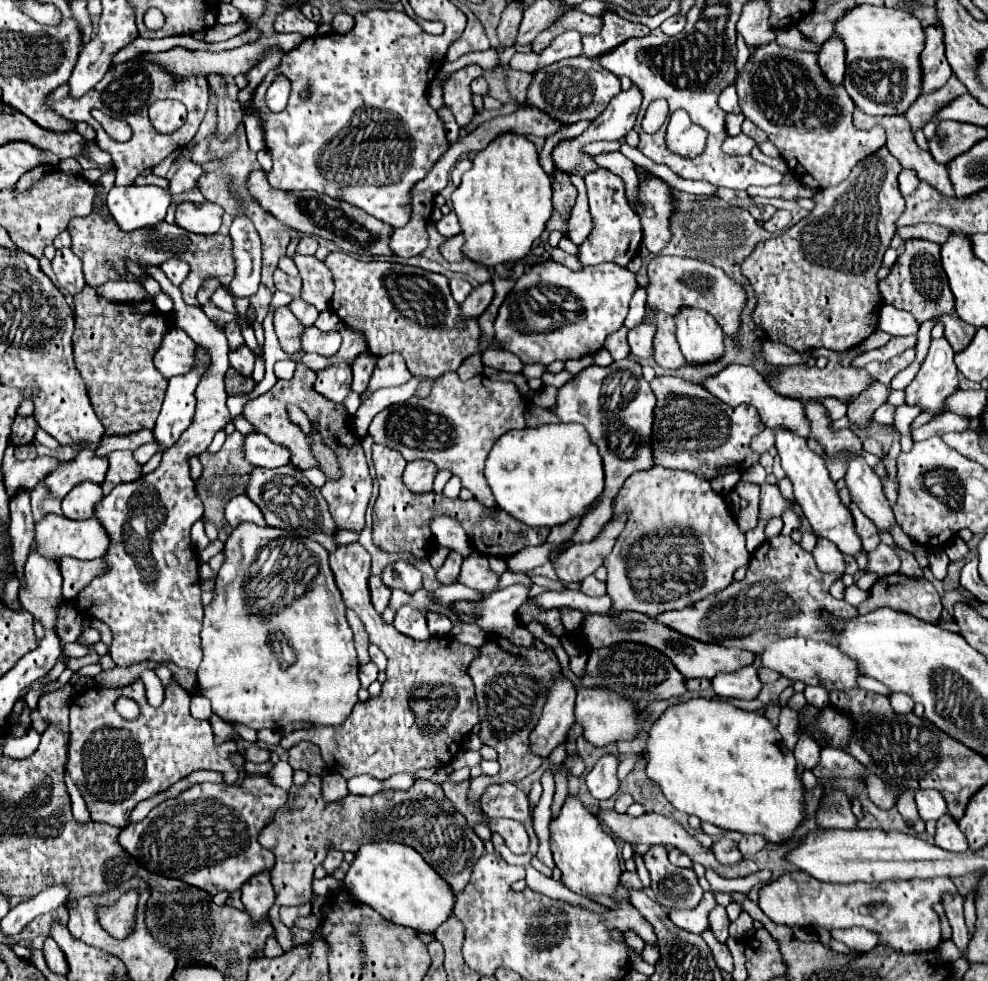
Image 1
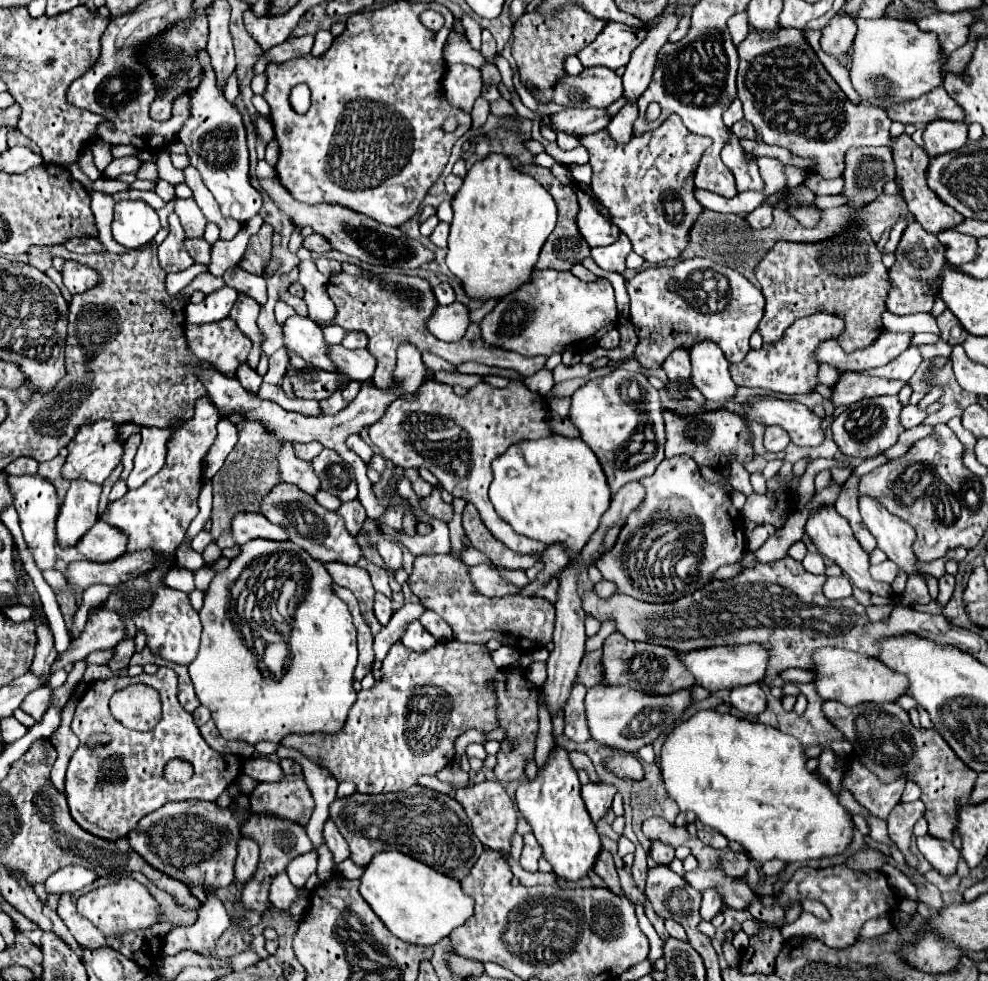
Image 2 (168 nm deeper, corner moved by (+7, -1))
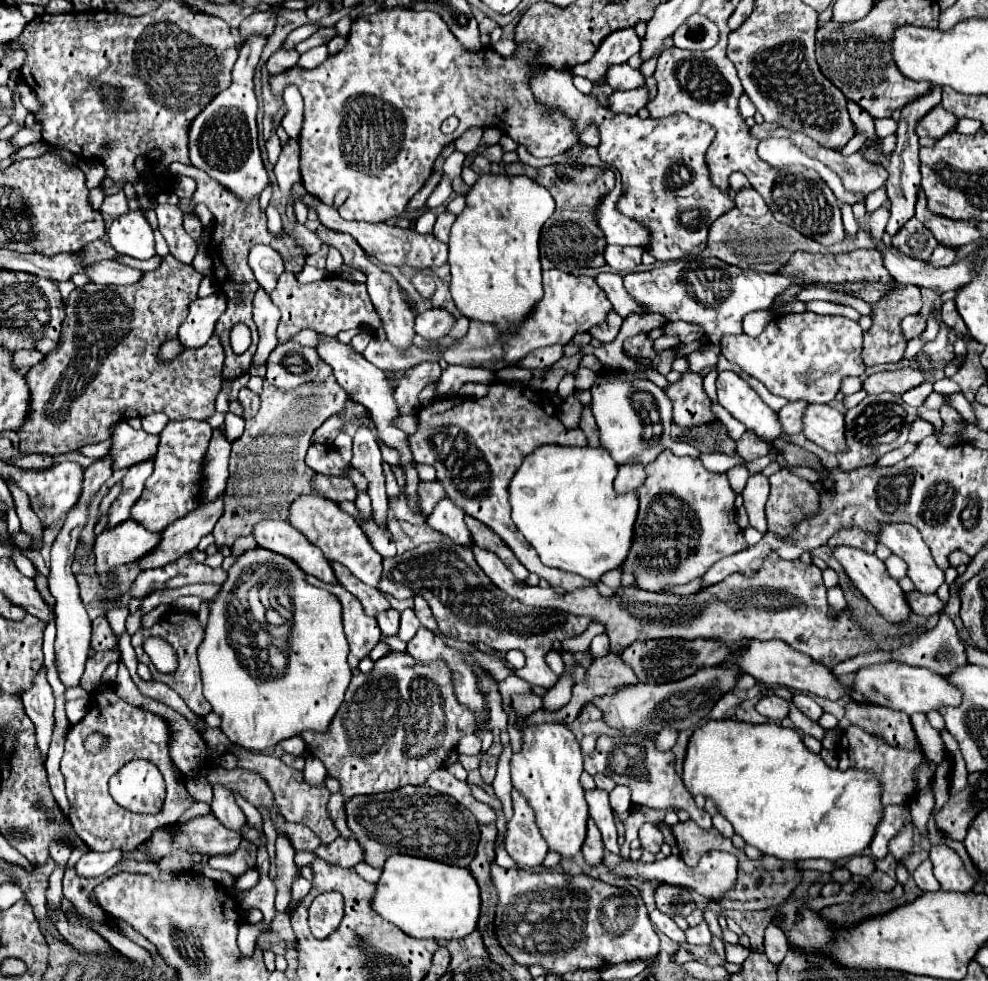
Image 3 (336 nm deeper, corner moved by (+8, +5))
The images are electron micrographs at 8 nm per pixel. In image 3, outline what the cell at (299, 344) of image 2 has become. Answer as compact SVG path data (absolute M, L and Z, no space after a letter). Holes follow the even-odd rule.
M319 336L319 338L321 338L321 342L317 346L319 356L323 356L323 360L327 360L327 364L331 364L335 378L347 390L347 394L351 392L351 388L355 388L355 392L359 392L359 404L363 404L371 412L373 424L377 426L377 440L383 442L383 444L387 444L389 448L395 448L399 452L399 466L405 472L405 490L403 490L403 494L409 500L411 512L423 514L421 508L419 508L419 490L417 490L417 486L419 486L421 480L419 480L419 474L417 474L417 468L415 468L415 460L413 460L413 454L411 454L411 448L409 448L409 434L405 434L403 430L399 430L395 426L395 420L401 414L399 414L397 402L393 398L393 384L385 378L383 370L379 370L373 364L369 364L349 344L341 344L337 338L327 338L327 336Z

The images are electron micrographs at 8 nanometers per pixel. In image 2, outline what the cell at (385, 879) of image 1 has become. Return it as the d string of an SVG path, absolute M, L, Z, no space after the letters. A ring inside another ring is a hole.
M402 852L374 854L360 876L360 894L396 938L420 946L432 946L440 938L446 938L454 928L464 924L474 910L472 898L462 892L458 880L452 880Z

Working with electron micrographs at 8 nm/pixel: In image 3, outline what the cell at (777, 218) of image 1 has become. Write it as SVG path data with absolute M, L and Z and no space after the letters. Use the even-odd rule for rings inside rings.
M743 188L743 190L739 190L739 192L735 194L735 204L737 204L737 208L739 208L743 214L753 216L753 218L765 216L765 214L769 212L765 200L763 200L761 194L759 194L757 190L753 190L753 188Z

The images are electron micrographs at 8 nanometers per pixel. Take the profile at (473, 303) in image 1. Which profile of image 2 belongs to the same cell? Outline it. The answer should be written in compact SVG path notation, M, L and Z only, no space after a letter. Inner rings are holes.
M454 302L448 306L438 306L434 316L428 320L428 330L444 342L456 342L464 336L468 324L470 324L468 306Z

